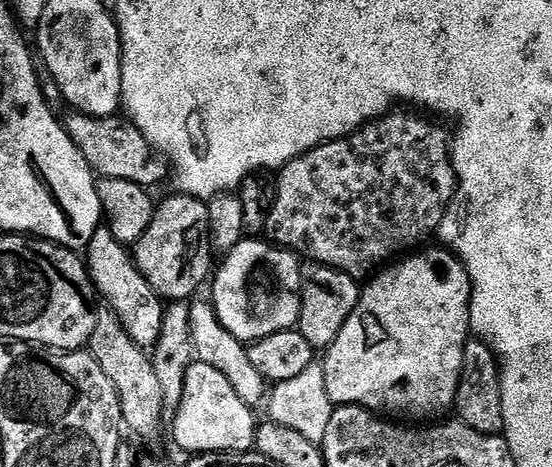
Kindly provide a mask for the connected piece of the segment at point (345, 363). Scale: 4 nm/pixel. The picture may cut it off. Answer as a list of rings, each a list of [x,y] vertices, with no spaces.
[[[425,249],[417,250],[415,253],[393,262],[391,265],[385,266],[383,270],[373,274],[371,278],[363,284],[360,292],[360,300],[354,309],[354,313],[350,313],[350,317],[346,317],[346,325],[342,325],[342,333],[338,333],[336,340],[323,352],[324,359],[322,358],[322,366],[324,376],[326,377],[326,393],[330,397],[333,405],[367,407],[368,410],[373,413],[383,413],[388,417],[399,417],[404,421],[432,421],[440,417],[435,417],[435,415],[440,415],[443,411],[451,412],[453,410],[456,402],[458,381],[462,373],[462,365],[464,364],[464,347],[468,344],[470,338],[470,301],[472,300],[472,286],[470,285],[470,277],[466,273],[462,261],[457,259],[451,251],[447,249],[439,249],[440,251],[424,250]]]

